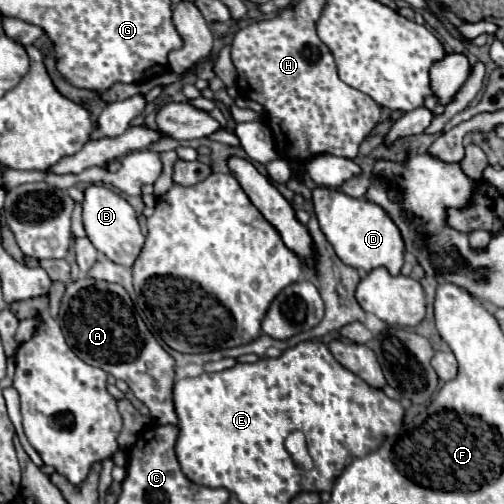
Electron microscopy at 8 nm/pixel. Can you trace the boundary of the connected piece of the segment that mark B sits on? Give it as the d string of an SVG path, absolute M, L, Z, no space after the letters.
M89 186L85 190L85 200L83 200L83 224L87 238L91 244L105 254L111 262L121 264L125 268L131 268L141 254L141 248L145 244L145 236L141 232L141 226L137 222L135 210L127 204L125 198L117 196L113 190L107 186Z

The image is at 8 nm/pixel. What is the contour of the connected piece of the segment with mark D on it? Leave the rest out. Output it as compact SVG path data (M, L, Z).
M315 188L313 190L313 206L321 226L321 232L327 236L329 244L341 256L341 262L371 272L373 268L387 268L391 276L397 276L403 266L403 238L385 210L373 202L345 196L335 188Z

